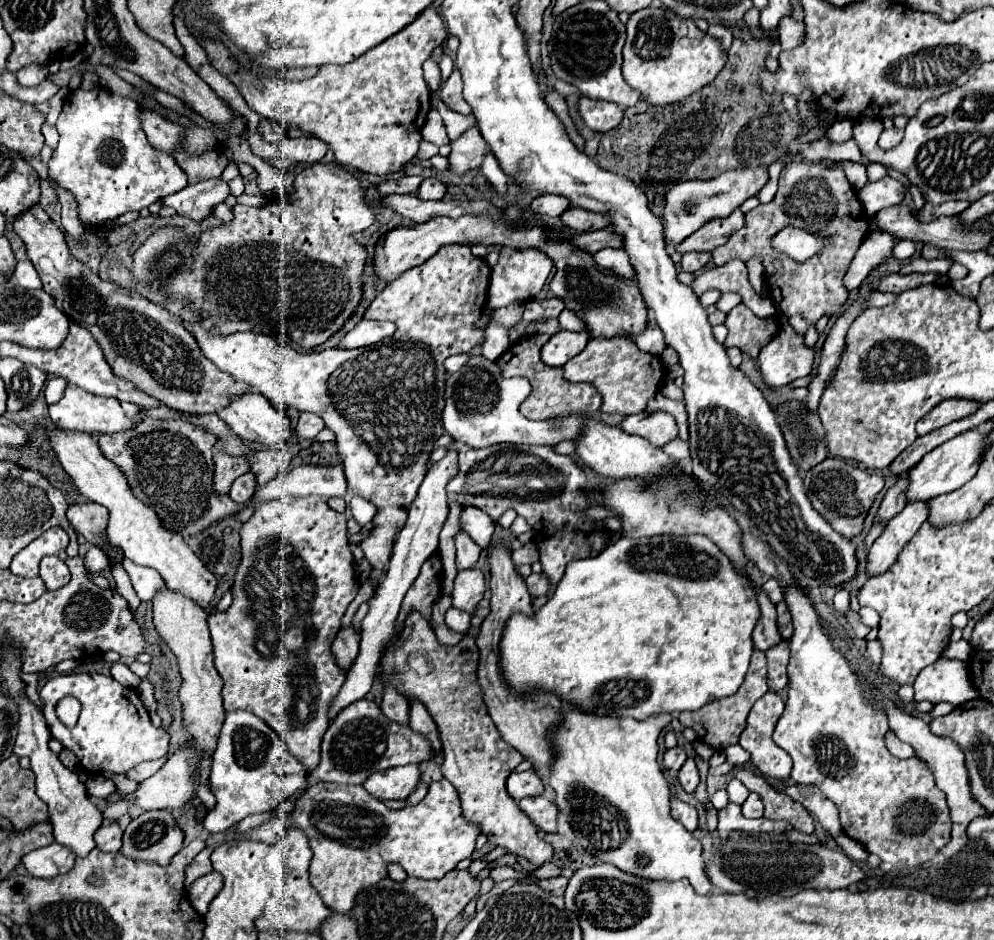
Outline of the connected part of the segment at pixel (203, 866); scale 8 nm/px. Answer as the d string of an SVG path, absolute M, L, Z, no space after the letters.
M206 846L188 866L186 866L186 876L184 876L184 888L190 888L190 884L196 880L196 878L200 878L200 876L204 876L204 874L208 874L208 872L212 872L212 864L210 864L210 854L212 854L212 850L214 850L216 846Z

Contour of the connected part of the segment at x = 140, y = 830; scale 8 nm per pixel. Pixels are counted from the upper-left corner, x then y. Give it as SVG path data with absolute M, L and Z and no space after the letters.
M150 810L128 824L120 852L134 860L166 866L182 848L182 840L184 834L178 828L172 812Z

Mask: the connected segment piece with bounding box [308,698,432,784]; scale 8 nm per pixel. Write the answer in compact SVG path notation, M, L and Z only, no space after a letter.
M366 698L352 702L338 716L330 722L322 738L322 760L318 768L308 776L308 784L328 780L338 784L360 784L374 772L404 766L404 764L418 764L432 758L432 748L424 736L416 734L410 726L400 726L388 720L376 702Z

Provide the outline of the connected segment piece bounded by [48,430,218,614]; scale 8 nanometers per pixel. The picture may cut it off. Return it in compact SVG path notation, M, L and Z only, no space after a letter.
M52 430L48 434L56 458L62 462L62 468L72 476L80 494L110 510L110 522L106 530L108 540L120 546L124 550L124 556L134 564L158 570L160 576L166 580L168 590L194 600L206 614L216 614L218 612L214 604L214 594L218 586L216 576L200 562L200 558L196 558L196 554L190 550L190 546L180 534L172 534L160 526L156 512L150 506L144 506L132 494L124 474L120 472L118 466L114 466L114 462L108 462L102 456L96 440L88 434L68 434L66 430Z

